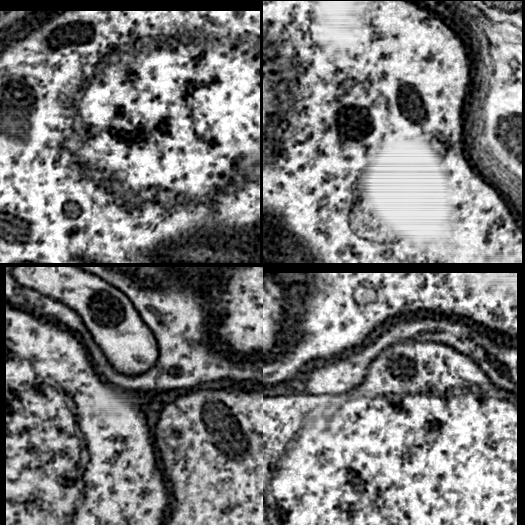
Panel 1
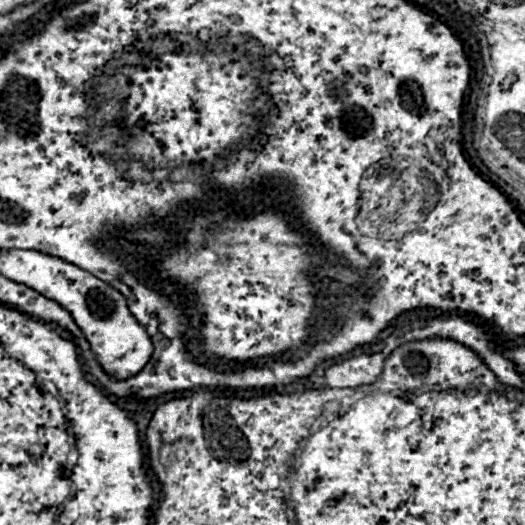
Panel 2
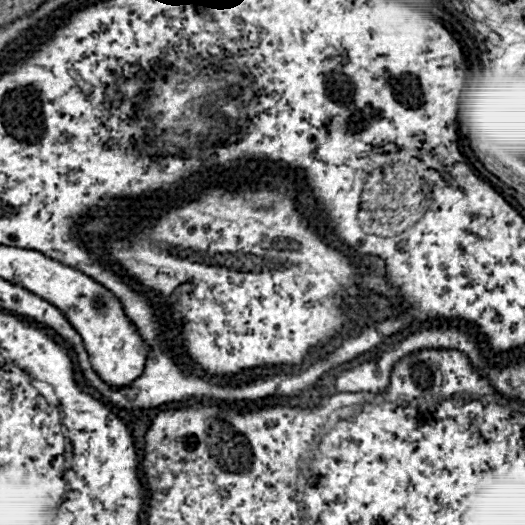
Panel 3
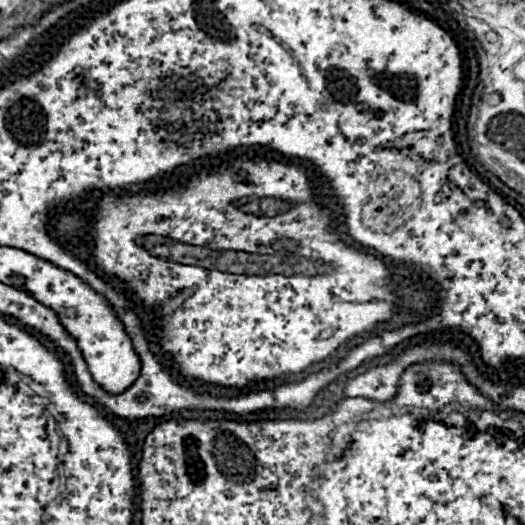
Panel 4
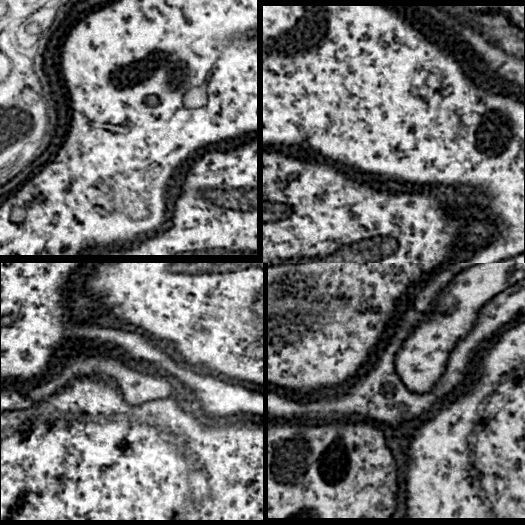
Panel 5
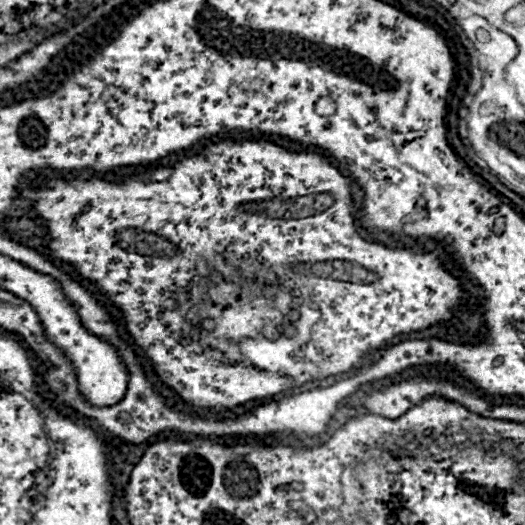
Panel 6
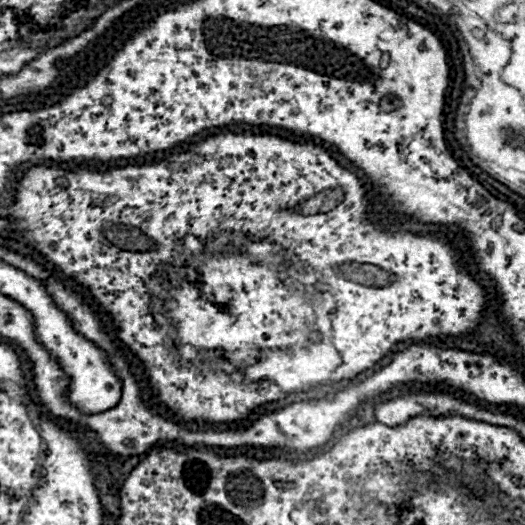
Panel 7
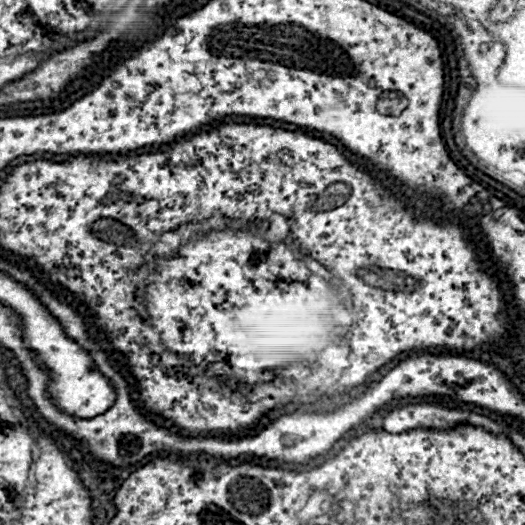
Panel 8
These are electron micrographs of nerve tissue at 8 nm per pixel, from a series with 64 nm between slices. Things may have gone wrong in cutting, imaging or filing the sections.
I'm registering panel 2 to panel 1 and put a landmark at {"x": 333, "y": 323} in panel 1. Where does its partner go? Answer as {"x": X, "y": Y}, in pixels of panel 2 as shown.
{"x": 342, "y": 313}

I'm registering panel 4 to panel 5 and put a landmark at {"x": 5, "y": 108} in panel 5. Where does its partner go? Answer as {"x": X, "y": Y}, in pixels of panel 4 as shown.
{"x": 513, "y": 116}

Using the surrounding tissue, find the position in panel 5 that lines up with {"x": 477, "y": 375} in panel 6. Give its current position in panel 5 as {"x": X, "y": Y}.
{"x": 48, "y": 370}

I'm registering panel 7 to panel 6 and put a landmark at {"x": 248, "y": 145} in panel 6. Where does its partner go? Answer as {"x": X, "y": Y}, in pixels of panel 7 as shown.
{"x": 248, "y": 145}

